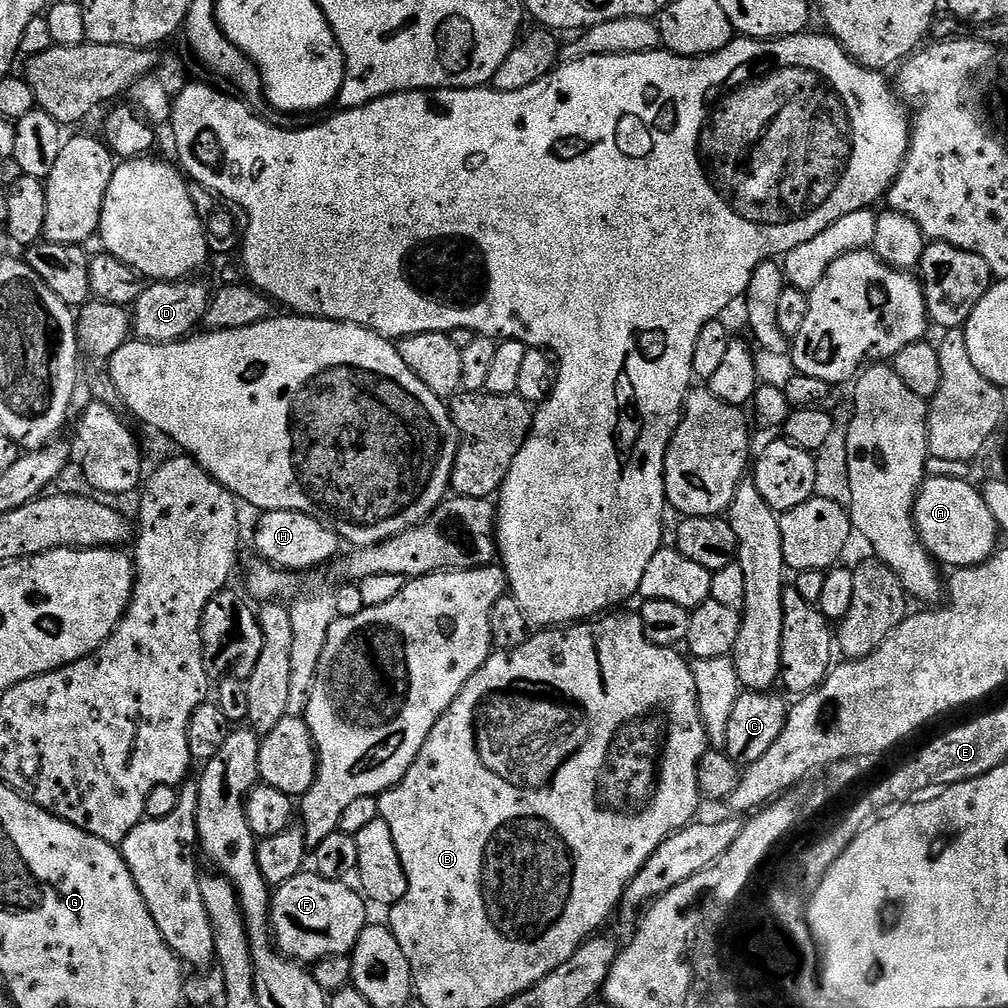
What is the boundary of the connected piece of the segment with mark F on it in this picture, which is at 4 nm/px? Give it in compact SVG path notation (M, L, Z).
M312 870L299 872L294 878L290 878L290 882L279 885L270 896L270 932L275 947L288 959L305 966L311 966L322 958L349 955L364 928L370 924L367 907L369 905L365 897L349 884L327 880Z

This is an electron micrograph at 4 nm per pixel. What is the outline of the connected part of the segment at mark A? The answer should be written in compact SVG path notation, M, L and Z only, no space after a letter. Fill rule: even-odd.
M936 476L925 479L920 487L920 493L916 496L916 529L920 540L926 546L926 550L933 560L941 565L949 564L949 569L974 568L976 565L986 562L997 551L996 536L998 529L994 522L994 514L990 514L990 506L986 506L984 493L979 487L967 484L964 480L955 480L952 476Z

